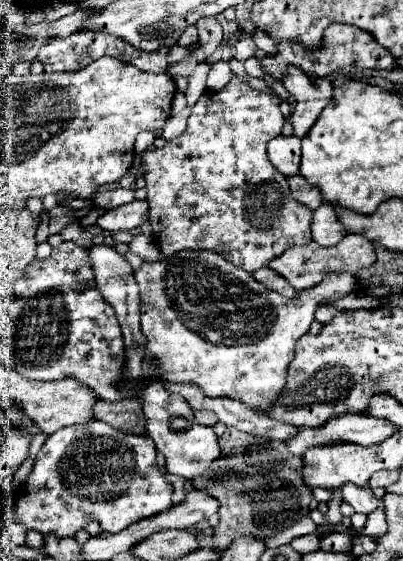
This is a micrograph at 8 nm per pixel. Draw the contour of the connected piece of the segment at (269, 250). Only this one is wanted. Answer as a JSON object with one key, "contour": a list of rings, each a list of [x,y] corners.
{"contour":[[[234,76],[224,90],[206,94],[194,104],[188,128],[178,138],[166,142],[162,148],[150,148],[144,152],[150,224],[166,258],[172,258],[180,250],[212,250],[222,254],[234,266],[244,268],[246,272],[256,272],[290,246],[310,242],[312,210],[292,200],[286,178],[272,168],[266,154],[268,140],[280,136],[282,124],[284,116],[280,112],[280,98],[252,90],[246,82]]]}

